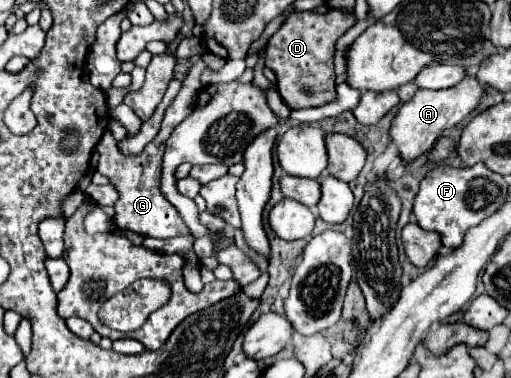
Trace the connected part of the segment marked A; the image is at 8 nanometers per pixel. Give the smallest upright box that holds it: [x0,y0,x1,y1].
[389,73,485,163]

